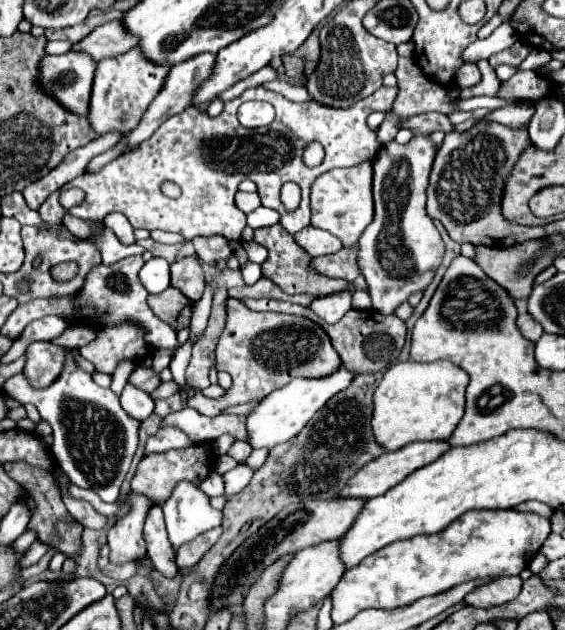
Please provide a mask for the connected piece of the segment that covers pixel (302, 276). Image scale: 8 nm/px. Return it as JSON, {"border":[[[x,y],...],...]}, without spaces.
{"border":[[[280,224],[266,226],[266,228],[256,228],[254,230],[254,242],[262,244],[268,250],[268,258],[262,264],[262,276],[278,284],[286,294],[310,294],[314,298],[320,298],[324,294],[338,294],[340,290],[352,290],[354,284],[344,280],[344,278],[324,278],[320,272],[312,270],[312,256],[290,236]]]}

